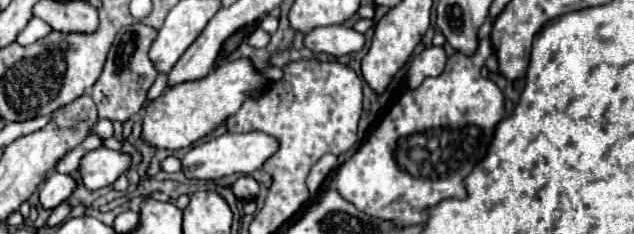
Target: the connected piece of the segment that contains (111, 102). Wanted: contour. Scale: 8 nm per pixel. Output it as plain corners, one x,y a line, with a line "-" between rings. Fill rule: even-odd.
146,24
124,26
116,34
114,44
108,52
108,60
104,64
104,70
90,90
90,94
98,106
100,120
106,118
110,122
116,122
116,120
124,122
124,120
134,118
142,110
142,104
148,98
148,90
158,76
154,64
148,58
148,48
150,48
154,36
156,36
156,30
152,26
146,26

